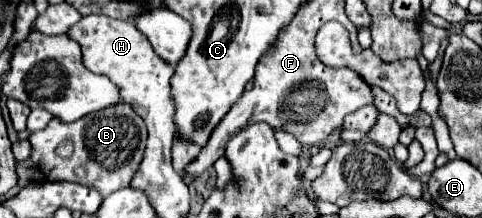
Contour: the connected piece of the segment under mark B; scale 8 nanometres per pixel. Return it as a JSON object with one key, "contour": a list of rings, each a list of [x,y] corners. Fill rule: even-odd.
{"contour":[[[115,103],[101,111],[89,113],[75,123],[63,123],[61,119],[53,117],[45,129],[29,137],[33,155],[27,161],[17,163],[19,187],[25,187],[27,179],[33,177],[33,169],[39,169],[45,173],[47,181],[81,183],[107,197],[113,191],[129,187],[131,177],[141,165],[145,139],[145,121],[127,103]]]}

